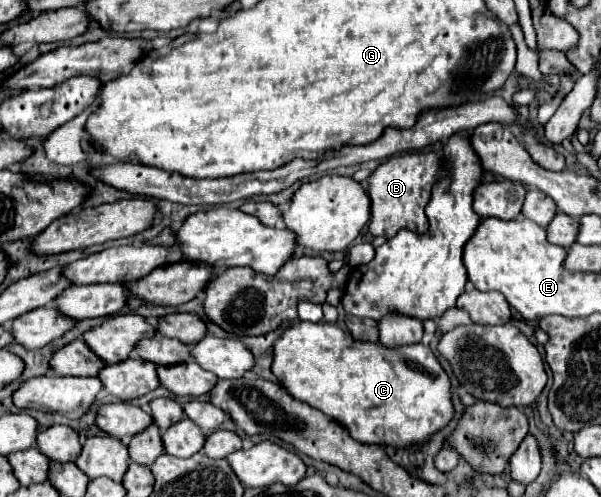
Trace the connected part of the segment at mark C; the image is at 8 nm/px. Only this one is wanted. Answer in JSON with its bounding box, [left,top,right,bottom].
[272,322,454,448]

